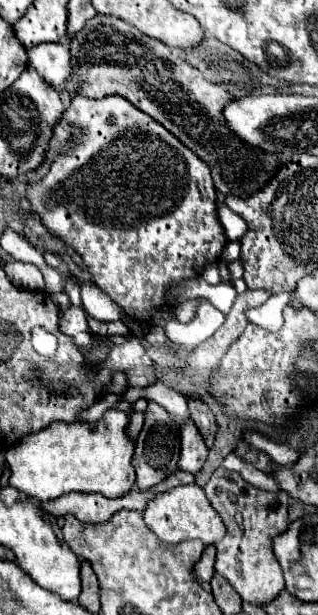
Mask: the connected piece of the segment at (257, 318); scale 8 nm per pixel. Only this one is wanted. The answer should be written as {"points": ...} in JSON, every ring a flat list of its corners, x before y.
{"points":[[285,291,285,293,279,293,279,295,271,295,271,299,265,305,261,305,257,309,251,309,247,313,247,317,255,325,261,325,269,331,279,331,281,325,283,325,283,307,287,307,293,299,295,299,295,291]]}

